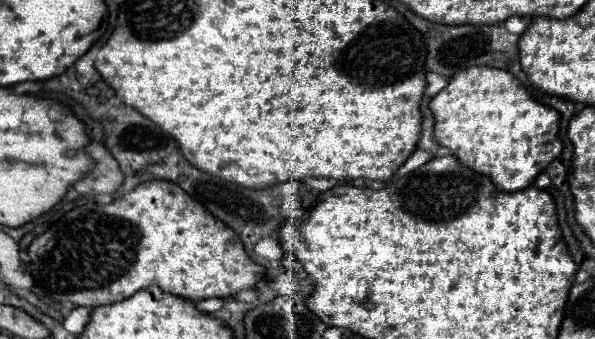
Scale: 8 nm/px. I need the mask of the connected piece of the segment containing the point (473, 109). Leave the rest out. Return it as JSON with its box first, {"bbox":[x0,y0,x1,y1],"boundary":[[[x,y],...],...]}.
{"bbox":[430,66,564,192],"boundary":[[[470,66],[456,72],[456,76],[450,78],[448,86],[432,98],[430,110],[436,118],[434,136],[438,138],[438,142],[450,148],[450,152],[462,164],[468,164],[468,168],[476,172],[486,172],[486,176],[490,176],[492,182],[504,192],[528,188],[538,178],[538,174],[544,172],[546,166],[556,160],[564,150],[564,144],[558,136],[560,112],[536,102],[516,76],[500,68]]]}

